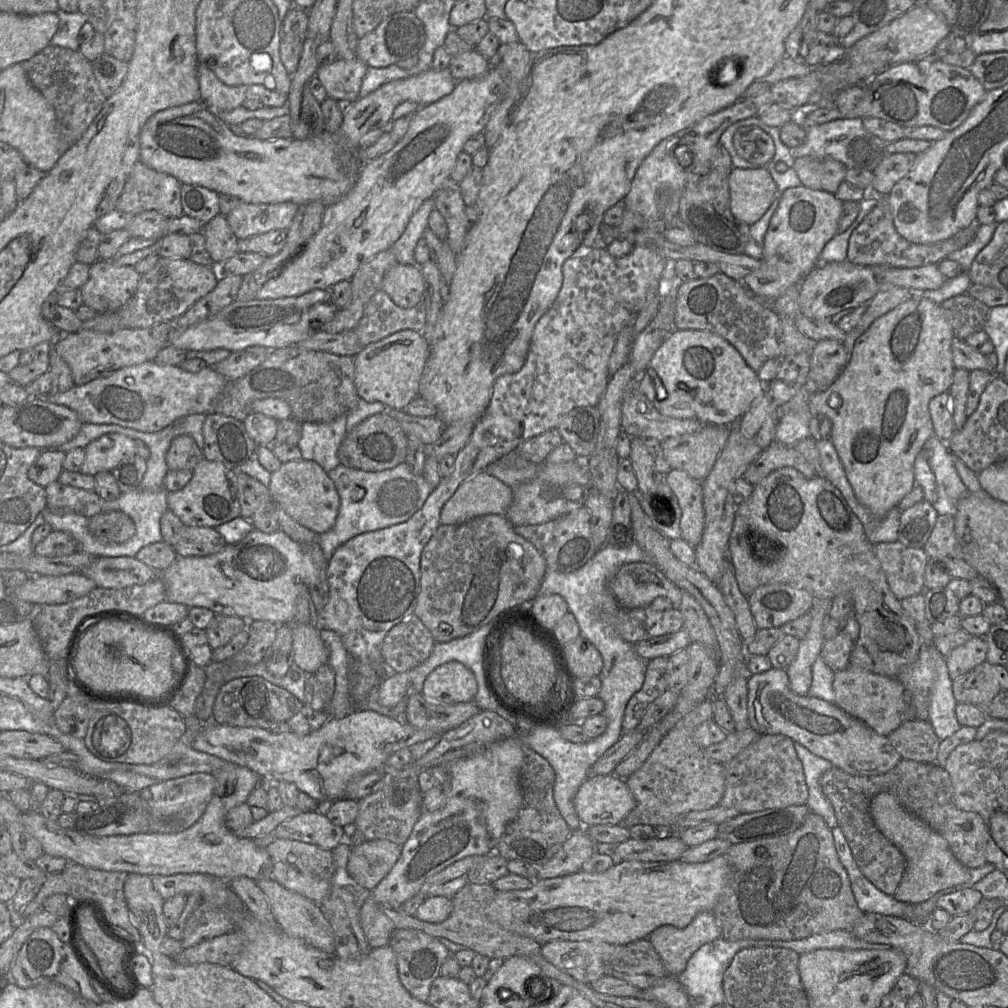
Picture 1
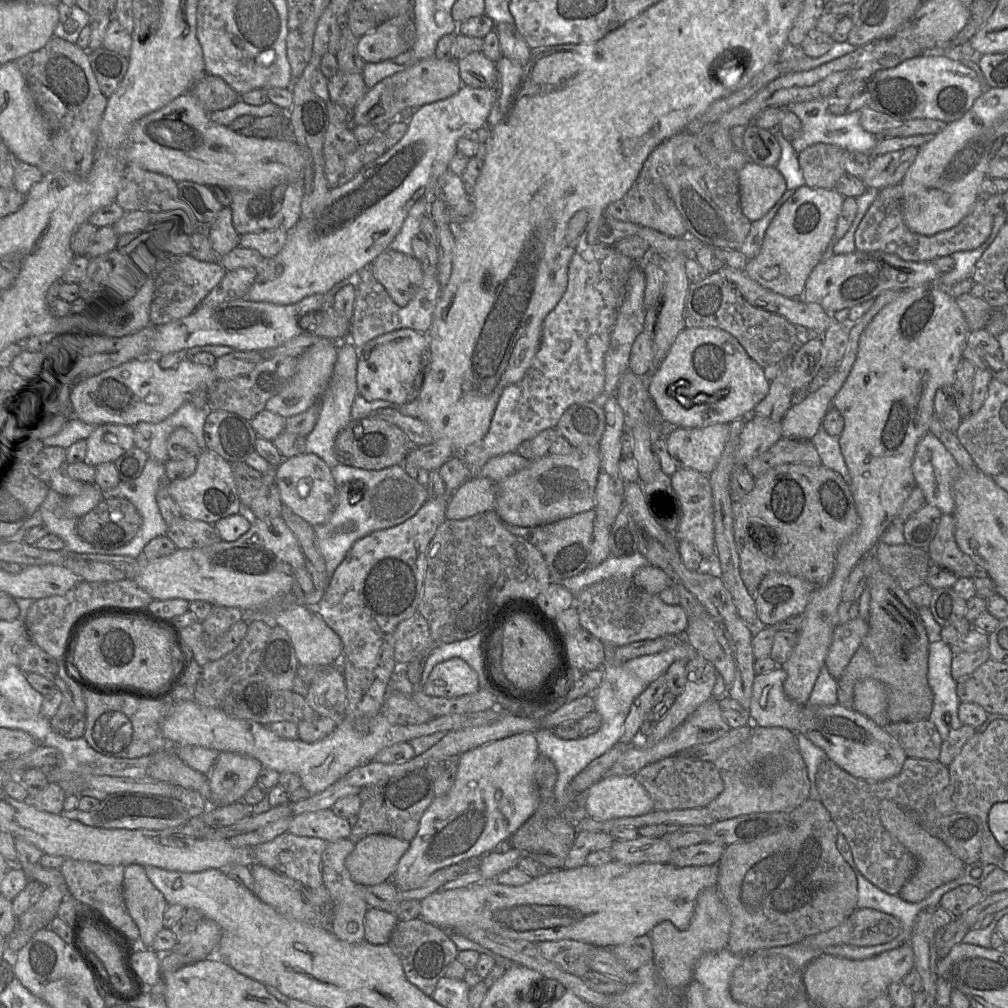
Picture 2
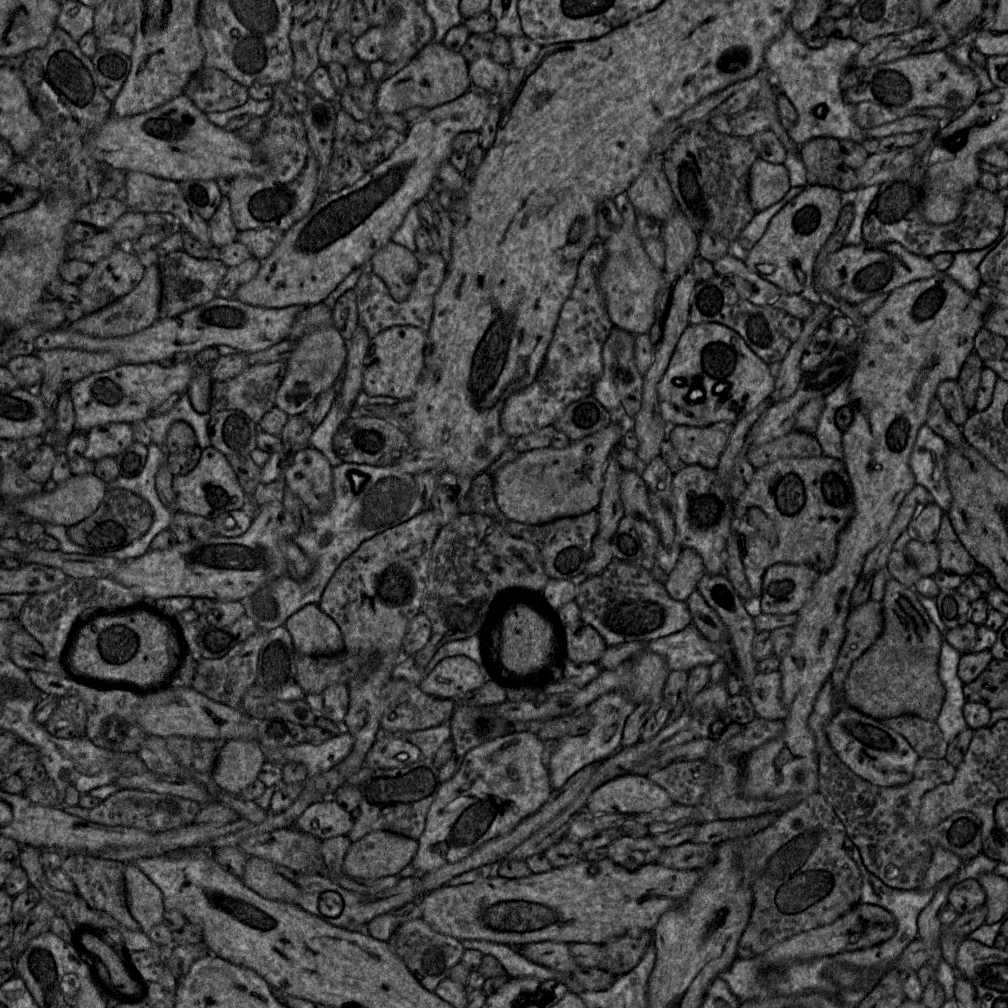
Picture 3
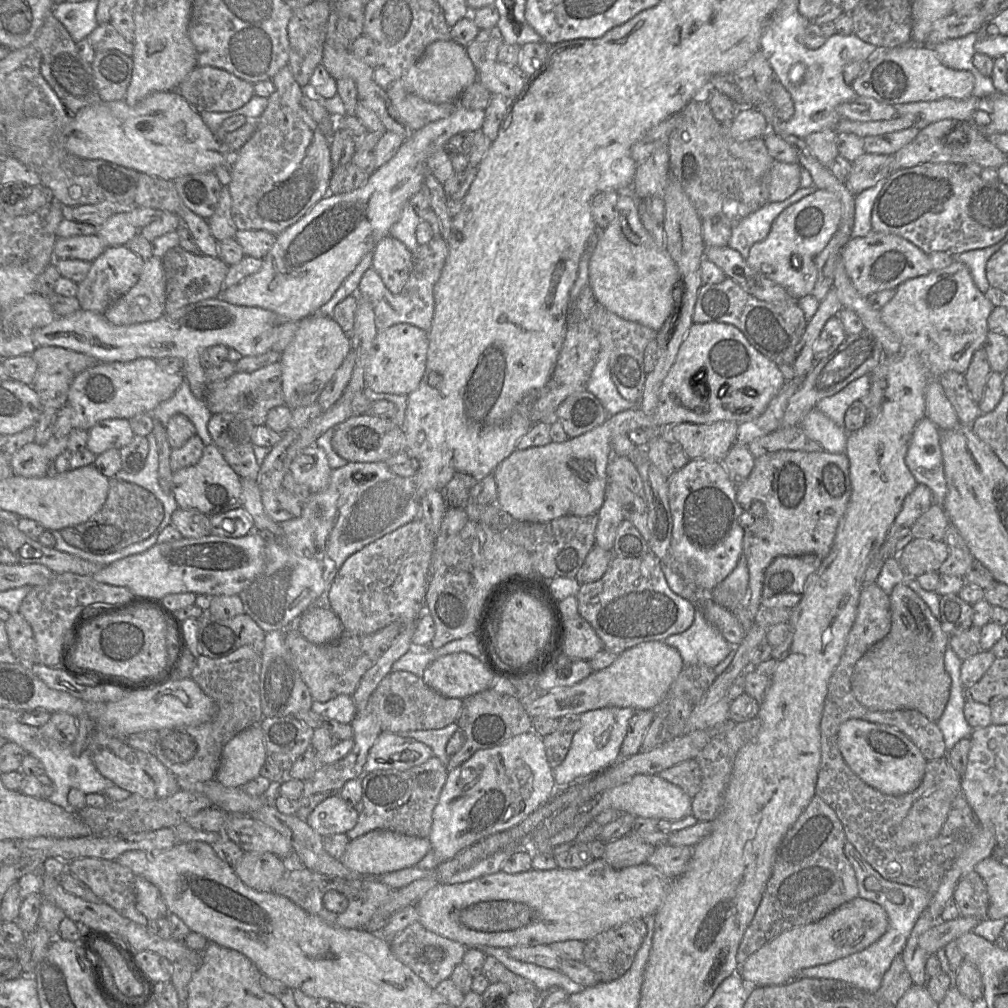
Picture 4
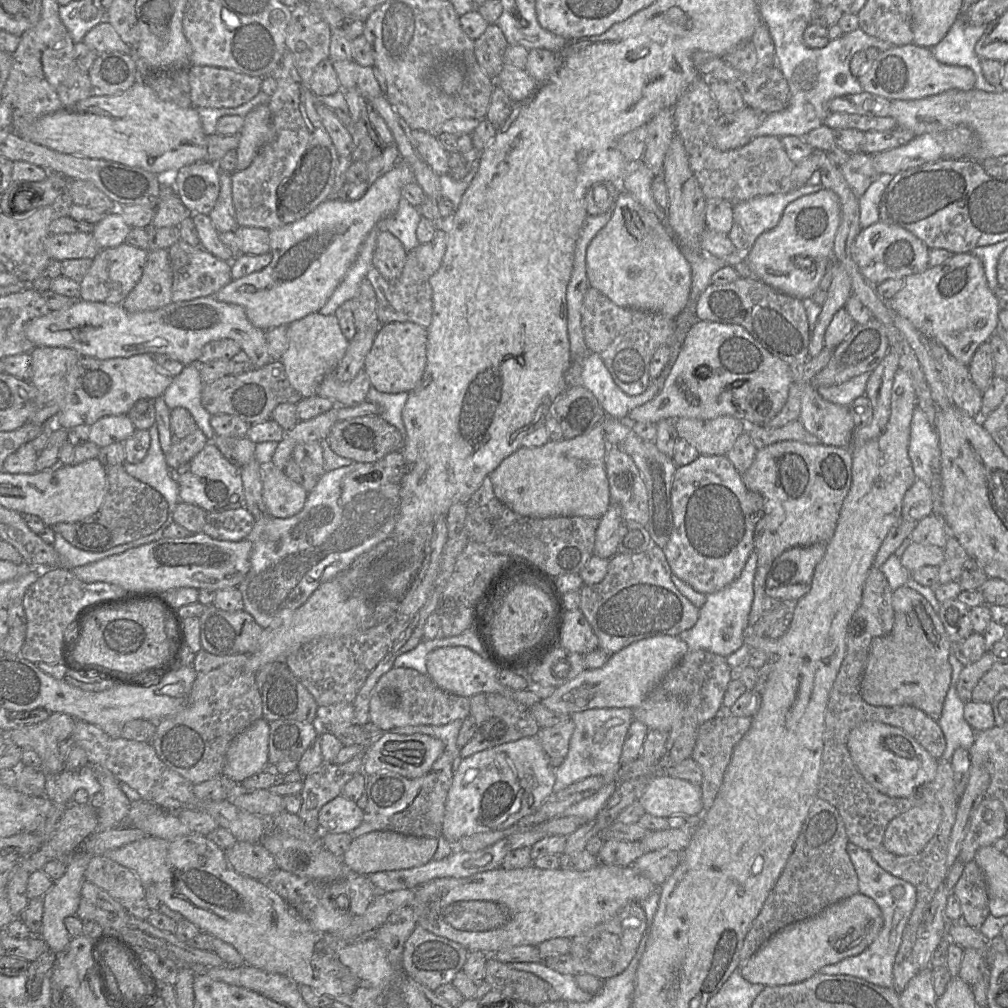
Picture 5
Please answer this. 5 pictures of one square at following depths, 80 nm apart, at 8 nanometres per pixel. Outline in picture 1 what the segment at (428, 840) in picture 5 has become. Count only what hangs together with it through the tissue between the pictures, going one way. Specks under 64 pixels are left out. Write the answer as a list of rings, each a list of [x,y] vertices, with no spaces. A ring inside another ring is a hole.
[[[372,839],[352,846],[347,871],[362,887],[373,890],[399,859],[402,845],[387,839]]]

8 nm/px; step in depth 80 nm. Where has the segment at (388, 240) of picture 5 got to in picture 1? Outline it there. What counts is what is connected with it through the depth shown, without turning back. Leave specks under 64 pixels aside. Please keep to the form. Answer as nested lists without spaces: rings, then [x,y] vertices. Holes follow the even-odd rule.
[[[396,263],[385,273],[381,287],[401,308],[412,308],[422,301],[426,281],[416,264]]]

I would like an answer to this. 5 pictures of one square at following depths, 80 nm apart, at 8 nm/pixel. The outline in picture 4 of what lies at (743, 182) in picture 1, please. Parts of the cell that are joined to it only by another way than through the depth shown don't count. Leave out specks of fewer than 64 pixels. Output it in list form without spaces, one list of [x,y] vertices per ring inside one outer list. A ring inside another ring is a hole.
[[[774,161],[767,175],[770,202],[785,200],[800,188],[801,169],[798,162]]]

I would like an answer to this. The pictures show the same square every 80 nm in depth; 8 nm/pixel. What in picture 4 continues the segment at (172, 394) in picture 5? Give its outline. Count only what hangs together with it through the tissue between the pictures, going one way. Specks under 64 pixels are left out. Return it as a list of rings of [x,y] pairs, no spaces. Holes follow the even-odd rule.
[[[184,380],[169,399],[161,402],[151,413],[154,420],[166,427],[169,419],[175,414],[189,418],[196,429],[196,434],[205,446],[212,443],[207,425],[212,416],[204,399],[197,398],[191,392],[189,383]]]

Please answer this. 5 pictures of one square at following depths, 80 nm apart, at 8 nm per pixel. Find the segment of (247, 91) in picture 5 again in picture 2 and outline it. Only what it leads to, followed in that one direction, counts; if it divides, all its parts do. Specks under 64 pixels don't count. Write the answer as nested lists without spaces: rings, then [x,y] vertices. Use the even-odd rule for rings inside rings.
[[[206,74],[188,93],[199,100],[208,112],[227,109],[240,99],[240,94],[227,82],[211,74]]]

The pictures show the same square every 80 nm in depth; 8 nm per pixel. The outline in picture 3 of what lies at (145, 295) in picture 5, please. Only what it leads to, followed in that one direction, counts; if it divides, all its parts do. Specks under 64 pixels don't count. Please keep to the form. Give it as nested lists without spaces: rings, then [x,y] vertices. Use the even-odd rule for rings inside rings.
[[[152,264],[145,268],[141,281],[130,293],[92,314],[84,315],[77,321],[67,322],[65,326],[99,338],[127,336],[148,328],[158,319],[160,300],[161,279],[159,268],[157,264]]]

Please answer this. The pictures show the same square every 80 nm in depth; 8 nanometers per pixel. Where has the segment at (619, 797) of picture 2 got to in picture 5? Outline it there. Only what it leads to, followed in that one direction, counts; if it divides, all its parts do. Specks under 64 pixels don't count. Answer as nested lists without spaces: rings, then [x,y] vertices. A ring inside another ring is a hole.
[[[667,775],[655,776],[639,797],[645,813],[668,818],[702,815],[701,787]]]

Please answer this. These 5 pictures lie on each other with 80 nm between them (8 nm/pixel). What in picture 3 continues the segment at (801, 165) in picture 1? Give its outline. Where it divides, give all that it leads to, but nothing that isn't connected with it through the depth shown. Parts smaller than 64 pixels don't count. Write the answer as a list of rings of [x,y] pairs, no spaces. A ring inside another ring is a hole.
[[[815,137],[799,148],[810,186],[830,186],[832,179],[842,164],[839,140],[833,137]]]

